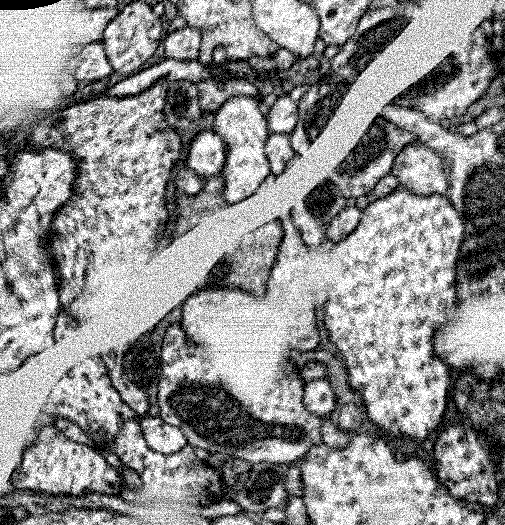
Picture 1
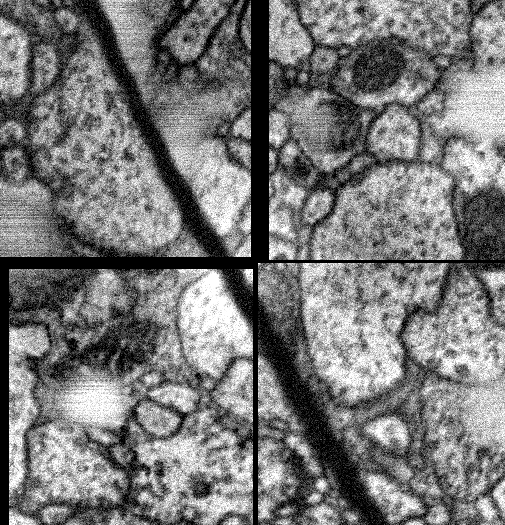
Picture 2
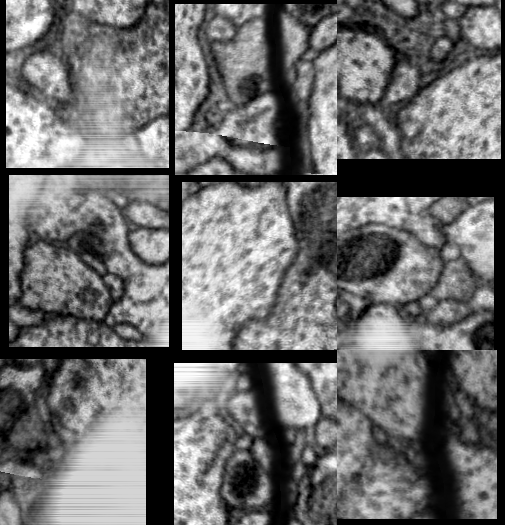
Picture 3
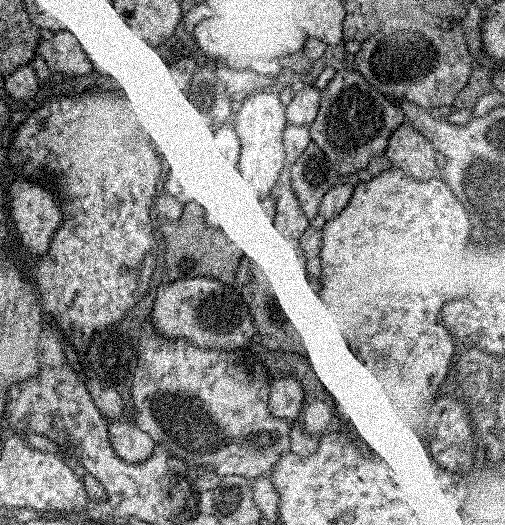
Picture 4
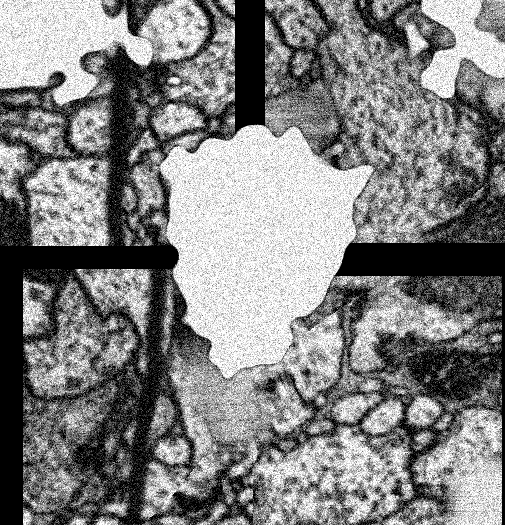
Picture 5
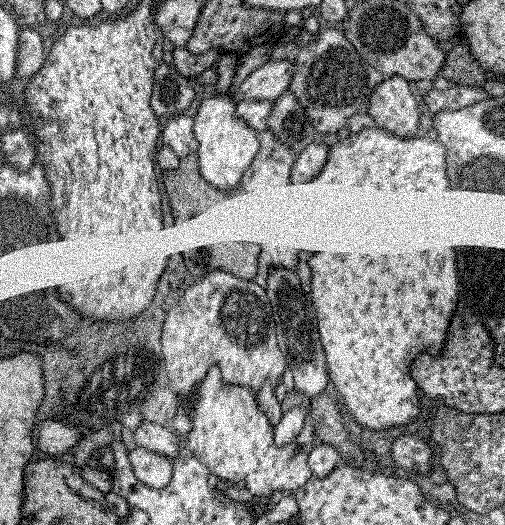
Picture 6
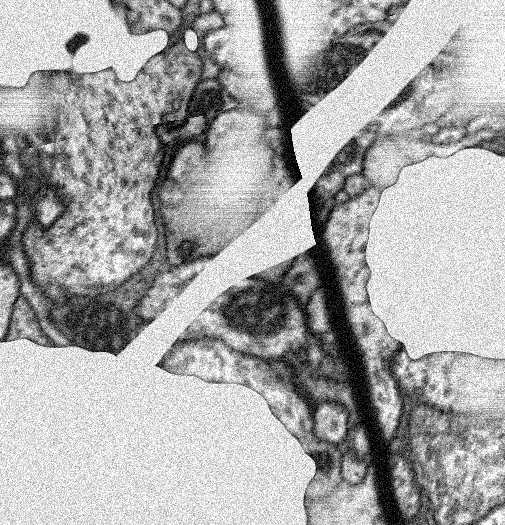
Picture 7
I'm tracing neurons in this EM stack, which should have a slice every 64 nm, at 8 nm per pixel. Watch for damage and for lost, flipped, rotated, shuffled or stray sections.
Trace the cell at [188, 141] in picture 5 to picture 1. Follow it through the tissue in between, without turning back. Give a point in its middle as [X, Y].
[279, 151]

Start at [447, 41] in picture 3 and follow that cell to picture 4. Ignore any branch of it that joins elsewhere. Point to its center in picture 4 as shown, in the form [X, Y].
[23, 85]

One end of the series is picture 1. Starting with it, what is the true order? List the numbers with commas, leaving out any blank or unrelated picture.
1, 4, 7, 3, 6, 2, 5

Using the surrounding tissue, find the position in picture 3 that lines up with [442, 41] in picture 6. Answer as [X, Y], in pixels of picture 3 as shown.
[428, 254]

